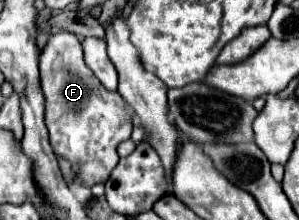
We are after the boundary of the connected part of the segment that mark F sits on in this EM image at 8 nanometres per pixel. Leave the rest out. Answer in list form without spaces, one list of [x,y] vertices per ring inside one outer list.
[[[60,31],[50,37],[40,53],[40,83],[48,107],[50,145],[56,157],[68,159],[74,167],[74,175],[82,183],[104,183],[118,163],[118,143],[130,139],[134,119],[132,109],[118,93],[106,91],[100,85],[84,63],[82,41],[70,31]]]

